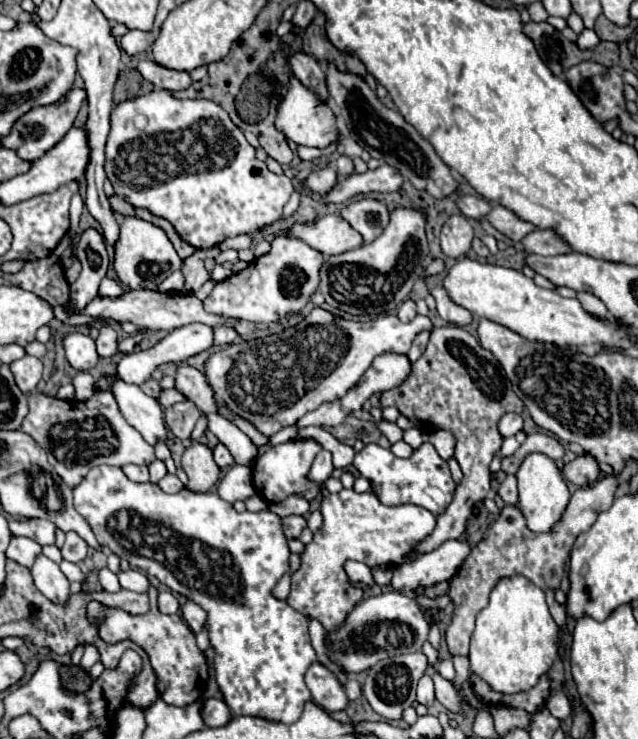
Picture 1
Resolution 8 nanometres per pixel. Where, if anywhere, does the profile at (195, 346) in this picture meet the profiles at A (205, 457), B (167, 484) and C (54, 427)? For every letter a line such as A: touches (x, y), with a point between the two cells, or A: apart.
A: apart
B: apart
C: touches (102, 390)

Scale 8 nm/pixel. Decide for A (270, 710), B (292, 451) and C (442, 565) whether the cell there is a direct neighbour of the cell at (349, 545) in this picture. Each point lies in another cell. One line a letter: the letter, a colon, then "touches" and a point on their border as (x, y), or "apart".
A: touches (296, 610)
B: touches (335, 493)
C: touches (401, 563)

